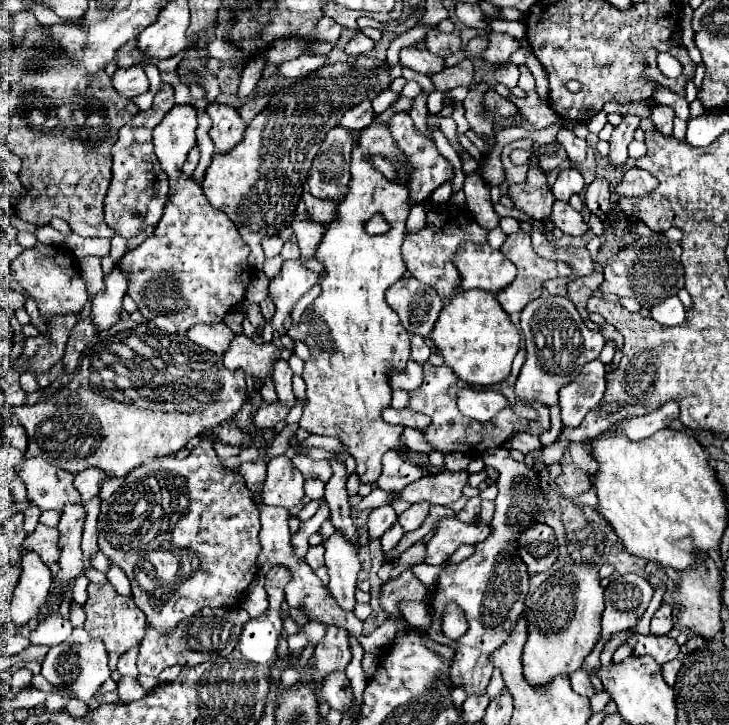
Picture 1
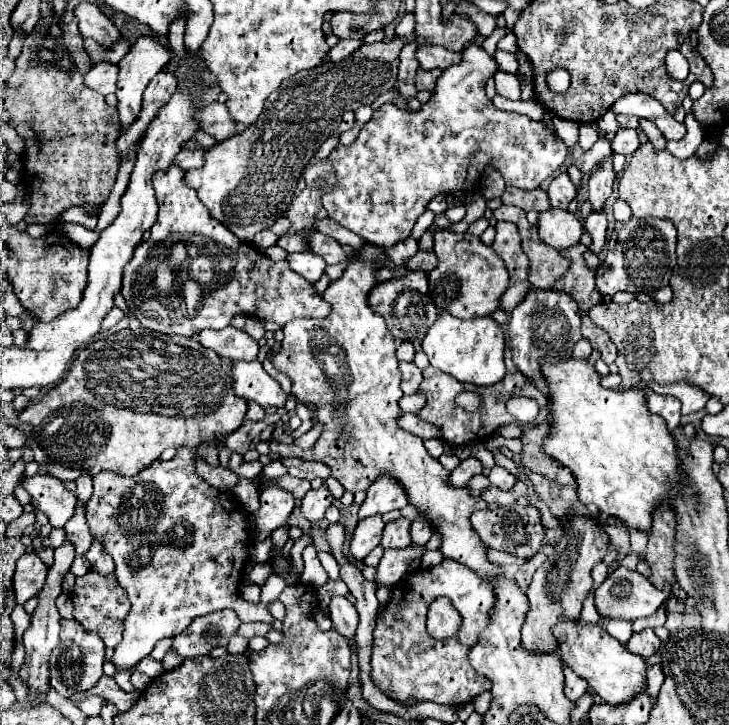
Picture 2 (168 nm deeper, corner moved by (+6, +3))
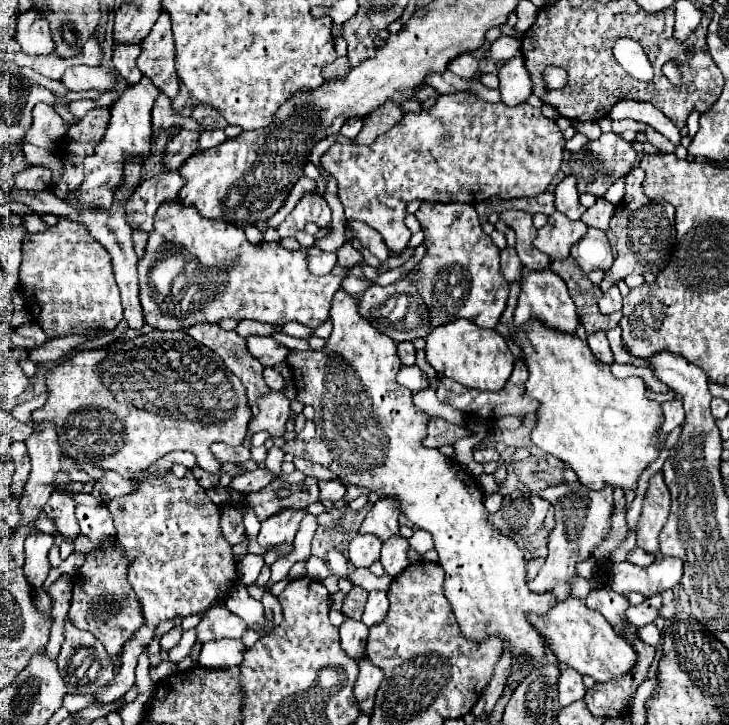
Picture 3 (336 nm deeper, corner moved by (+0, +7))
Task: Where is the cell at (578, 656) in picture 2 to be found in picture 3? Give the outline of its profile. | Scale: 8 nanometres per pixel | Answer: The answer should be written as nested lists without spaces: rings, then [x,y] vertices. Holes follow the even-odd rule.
[[[575,597],[555,603],[551,611],[543,617],[531,613],[529,623],[549,641],[559,663],[569,665],[581,675],[593,677],[597,683],[609,683],[613,679],[619,679],[627,675],[637,663],[637,653],[633,645],[625,637],[621,637],[601,613],[585,607],[585,603]]]

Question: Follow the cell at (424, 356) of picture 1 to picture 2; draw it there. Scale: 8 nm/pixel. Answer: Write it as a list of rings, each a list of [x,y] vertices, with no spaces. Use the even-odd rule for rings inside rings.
[[[403,341],[403,343],[397,343],[397,359],[399,361],[413,361],[413,343],[409,341]]]

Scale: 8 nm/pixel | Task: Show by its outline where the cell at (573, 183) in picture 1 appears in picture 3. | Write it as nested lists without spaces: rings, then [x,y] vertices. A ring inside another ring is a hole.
[[[573,175],[565,177],[557,187],[555,187],[555,207],[557,211],[565,213],[569,219],[579,219],[583,215],[583,207],[579,203],[579,193],[577,193],[577,181]]]

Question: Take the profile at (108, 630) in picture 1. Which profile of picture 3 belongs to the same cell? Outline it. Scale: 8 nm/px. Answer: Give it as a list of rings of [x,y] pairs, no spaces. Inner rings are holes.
[[[111,545],[105,551],[91,551],[87,555],[83,569],[75,575],[75,581],[73,581],[69,617],[73,617],[73,623],[77,627],[87,629],[97,639],[101,639],[109,655],[119,655],[123,649],[123,643],[135,633],[135,629],[143,625],[137,597],[125,579],[125,567],[127,567],[127,559],[123,557],[121,547]]]

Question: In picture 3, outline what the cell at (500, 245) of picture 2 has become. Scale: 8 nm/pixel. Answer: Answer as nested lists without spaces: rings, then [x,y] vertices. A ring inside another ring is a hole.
[[[505,247],[501,251],[501,273],[509,283],[517,283],[521,279],[521,259],[513,247]]]

